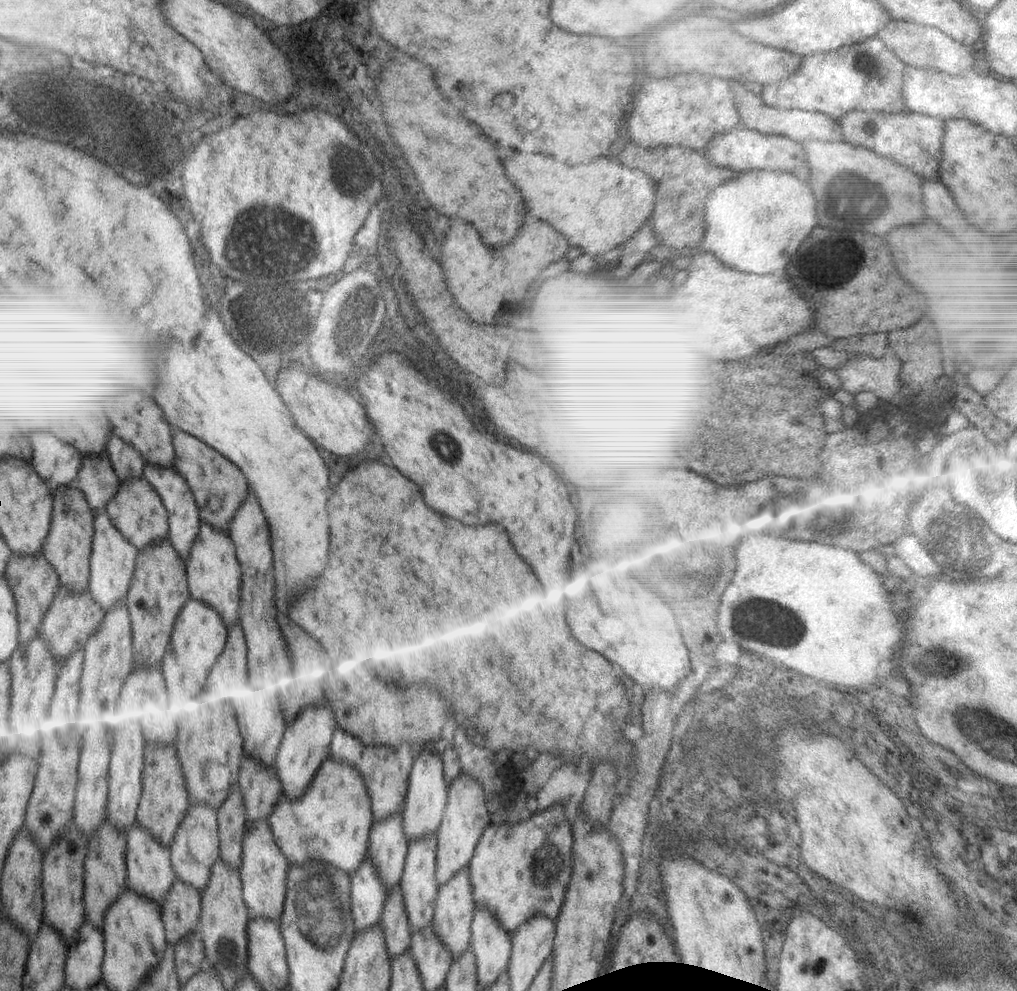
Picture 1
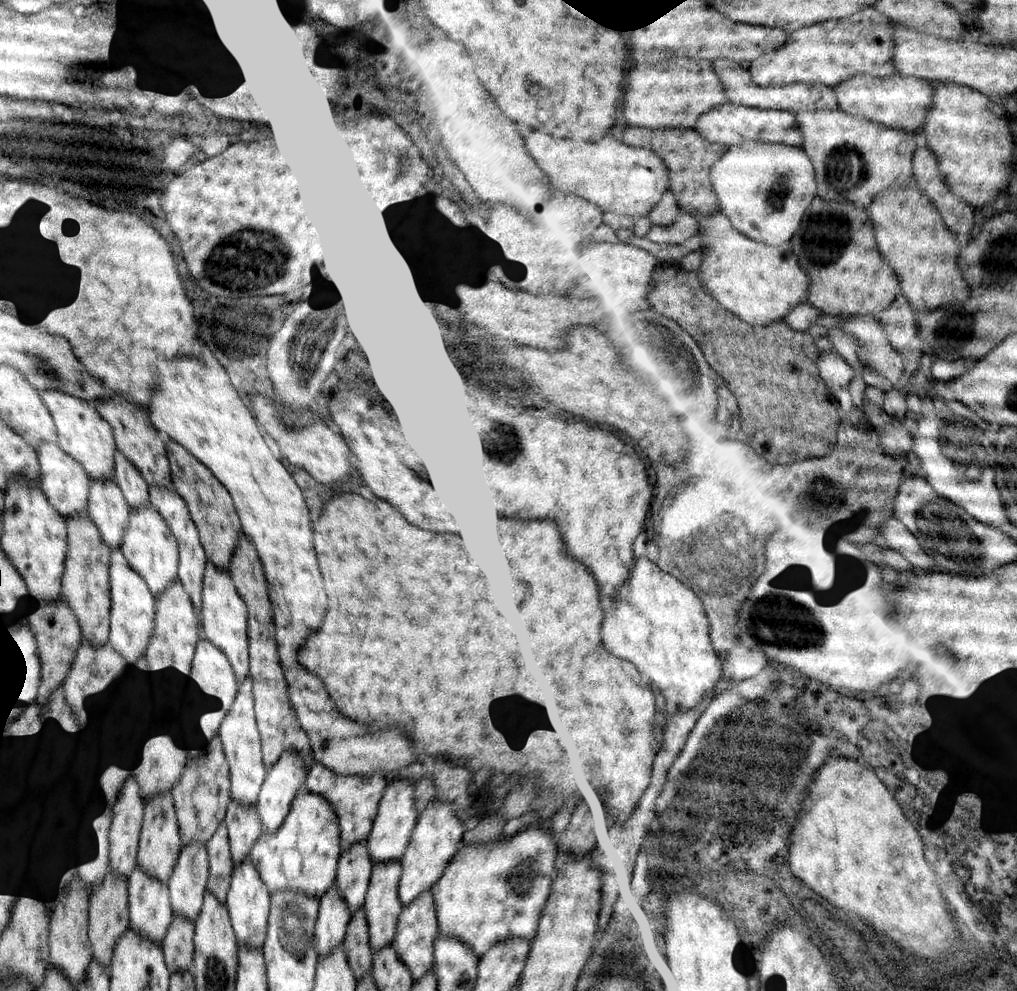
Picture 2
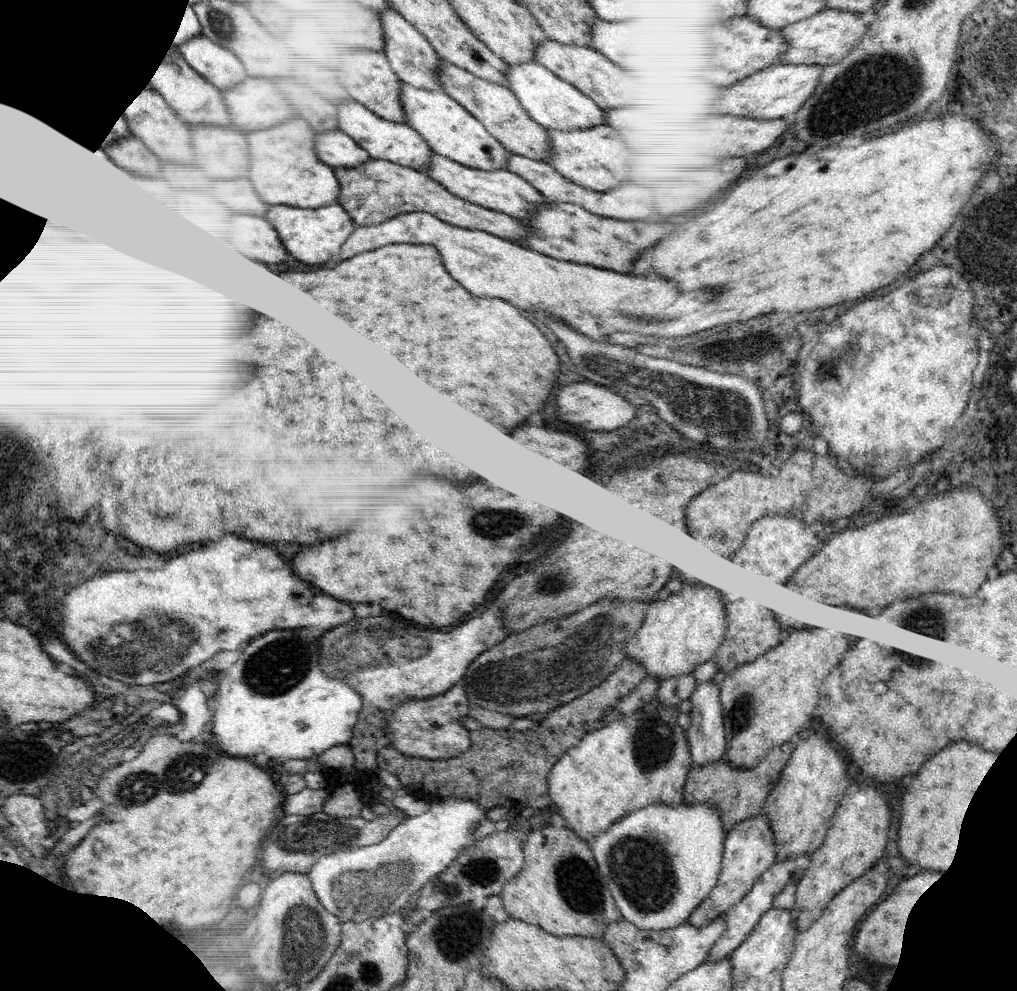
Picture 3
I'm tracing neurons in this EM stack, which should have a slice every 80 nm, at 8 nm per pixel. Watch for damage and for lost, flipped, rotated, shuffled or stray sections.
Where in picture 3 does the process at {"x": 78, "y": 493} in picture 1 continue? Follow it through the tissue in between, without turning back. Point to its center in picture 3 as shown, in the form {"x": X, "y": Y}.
{"x": 582, "y": 67}

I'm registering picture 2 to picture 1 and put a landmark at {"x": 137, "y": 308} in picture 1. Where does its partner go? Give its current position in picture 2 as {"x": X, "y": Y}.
{"x": 122, "y": 310}

